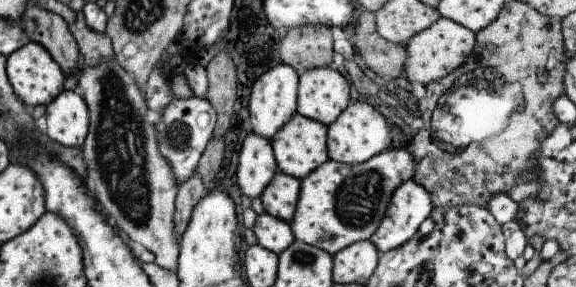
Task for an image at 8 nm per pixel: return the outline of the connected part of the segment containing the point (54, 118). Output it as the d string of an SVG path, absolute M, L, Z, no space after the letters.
M62 90L45 107L45 134L61 146L80 148L88 124L88 110L77 90Z

